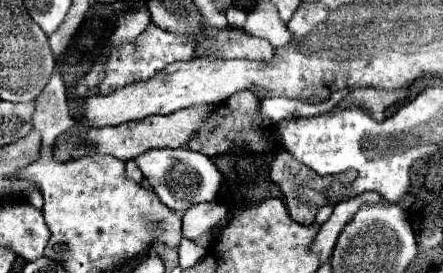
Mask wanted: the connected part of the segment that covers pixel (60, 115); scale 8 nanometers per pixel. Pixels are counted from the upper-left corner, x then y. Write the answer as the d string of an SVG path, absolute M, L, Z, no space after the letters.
M60 73L52 75L44 91L36 97L36 111L32 117L32 125L42 135L42 143L46 139L46 147L54 145L56 137L64 131L72 129L76 123L68 113L68 93Z

